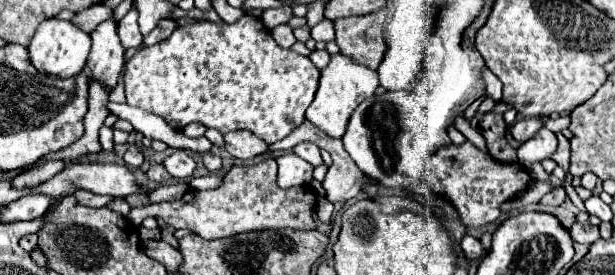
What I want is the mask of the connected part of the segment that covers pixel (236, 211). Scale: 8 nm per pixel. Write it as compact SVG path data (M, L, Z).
M266 158L254 166L234 166L224 184L216 190L188 190L176 202L160 202L150 204L144 208L132 208L128 220L134 226L148 216L162 218L172 228L188 228L190 232L198 234L204 240L228 238L240 232L252 232L260 228L296 228L296 230L310 230L316 226L314 222L314 194L310 188L290 188L280 190L276 188L276 160Z

